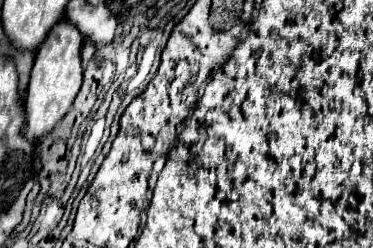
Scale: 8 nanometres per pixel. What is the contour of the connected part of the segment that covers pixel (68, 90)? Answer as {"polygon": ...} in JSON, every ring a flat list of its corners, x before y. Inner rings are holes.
{"polygon":[[67,19,59,21,45,37,45,41,39,45,25,97,25,113,27,113,25,135,29,139,35,141,41,135,49,133,55,127,55,123,61,121,63,115,71,109,83,81,81,47,83,47,83,35]]}

